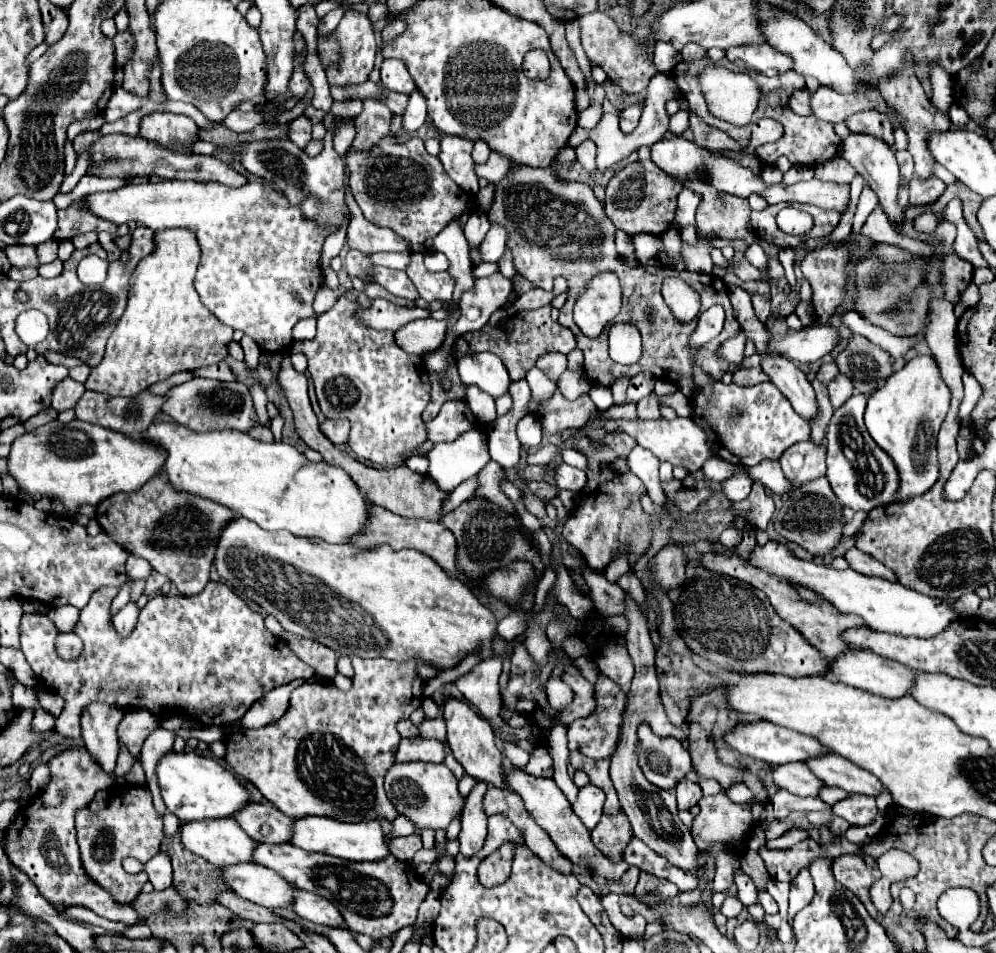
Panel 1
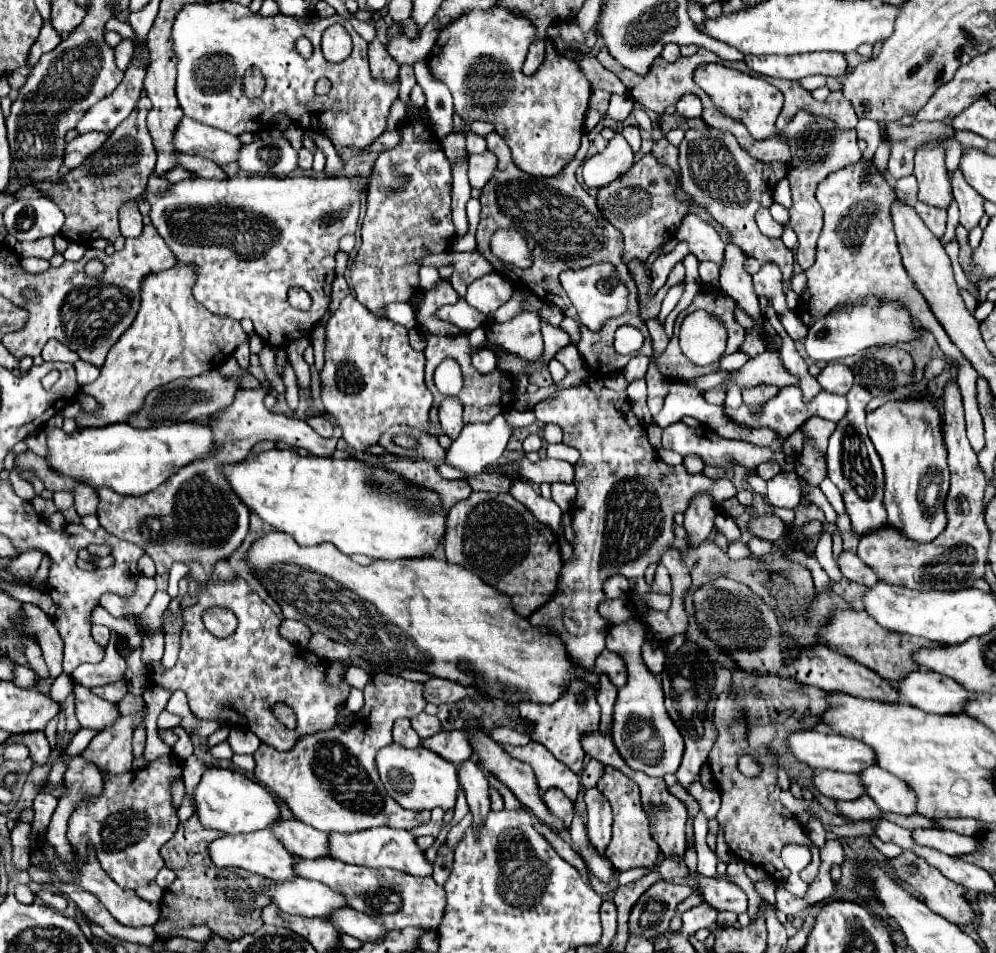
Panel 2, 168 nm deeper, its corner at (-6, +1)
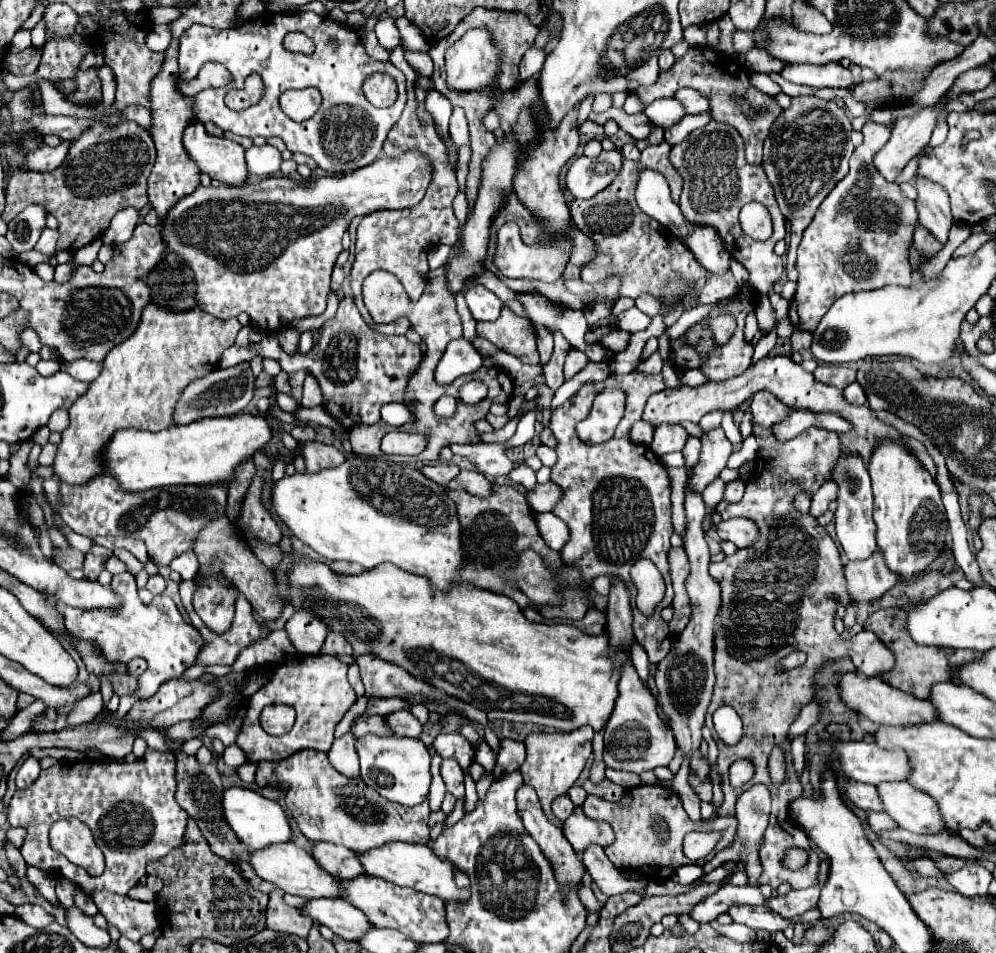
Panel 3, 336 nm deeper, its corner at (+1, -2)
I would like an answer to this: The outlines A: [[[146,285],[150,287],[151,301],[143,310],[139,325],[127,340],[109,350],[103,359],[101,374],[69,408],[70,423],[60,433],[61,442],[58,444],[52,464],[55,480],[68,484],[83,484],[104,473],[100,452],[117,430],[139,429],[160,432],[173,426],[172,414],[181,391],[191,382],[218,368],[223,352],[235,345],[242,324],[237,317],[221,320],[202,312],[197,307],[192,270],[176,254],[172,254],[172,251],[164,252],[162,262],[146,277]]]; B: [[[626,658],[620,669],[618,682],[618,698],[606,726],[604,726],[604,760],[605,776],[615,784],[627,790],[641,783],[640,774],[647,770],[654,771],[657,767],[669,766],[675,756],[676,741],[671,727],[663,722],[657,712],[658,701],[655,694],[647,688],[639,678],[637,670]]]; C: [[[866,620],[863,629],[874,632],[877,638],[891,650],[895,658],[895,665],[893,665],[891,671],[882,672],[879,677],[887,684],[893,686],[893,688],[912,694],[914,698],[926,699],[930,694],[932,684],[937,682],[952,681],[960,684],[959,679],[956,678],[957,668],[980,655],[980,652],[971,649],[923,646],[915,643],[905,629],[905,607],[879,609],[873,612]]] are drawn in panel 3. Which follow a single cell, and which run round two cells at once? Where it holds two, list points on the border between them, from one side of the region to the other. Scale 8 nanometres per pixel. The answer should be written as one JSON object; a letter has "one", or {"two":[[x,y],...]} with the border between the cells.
{"A":{"two":[[151,301],[177,310],[196,307]]},"B":{"two":[[606,767],[629,770],[639,775]]},"C":"one"}

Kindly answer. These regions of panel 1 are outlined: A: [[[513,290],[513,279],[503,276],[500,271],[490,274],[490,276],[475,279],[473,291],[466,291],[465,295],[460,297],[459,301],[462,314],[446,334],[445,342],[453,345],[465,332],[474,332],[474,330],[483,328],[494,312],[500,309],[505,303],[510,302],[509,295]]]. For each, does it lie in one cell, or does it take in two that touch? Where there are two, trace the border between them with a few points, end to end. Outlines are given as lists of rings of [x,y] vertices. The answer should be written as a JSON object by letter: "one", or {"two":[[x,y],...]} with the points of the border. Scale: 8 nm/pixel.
{"A":"one"}

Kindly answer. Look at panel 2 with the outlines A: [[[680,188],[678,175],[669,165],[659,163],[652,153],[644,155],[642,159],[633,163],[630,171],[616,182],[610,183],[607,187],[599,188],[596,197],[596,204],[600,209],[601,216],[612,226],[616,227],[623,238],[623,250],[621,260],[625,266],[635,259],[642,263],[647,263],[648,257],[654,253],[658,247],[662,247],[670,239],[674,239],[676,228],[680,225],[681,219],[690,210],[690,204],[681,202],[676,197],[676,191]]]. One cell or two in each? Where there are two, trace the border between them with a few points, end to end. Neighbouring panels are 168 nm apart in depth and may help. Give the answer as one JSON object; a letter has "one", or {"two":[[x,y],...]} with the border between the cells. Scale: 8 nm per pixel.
{"A":"one"}

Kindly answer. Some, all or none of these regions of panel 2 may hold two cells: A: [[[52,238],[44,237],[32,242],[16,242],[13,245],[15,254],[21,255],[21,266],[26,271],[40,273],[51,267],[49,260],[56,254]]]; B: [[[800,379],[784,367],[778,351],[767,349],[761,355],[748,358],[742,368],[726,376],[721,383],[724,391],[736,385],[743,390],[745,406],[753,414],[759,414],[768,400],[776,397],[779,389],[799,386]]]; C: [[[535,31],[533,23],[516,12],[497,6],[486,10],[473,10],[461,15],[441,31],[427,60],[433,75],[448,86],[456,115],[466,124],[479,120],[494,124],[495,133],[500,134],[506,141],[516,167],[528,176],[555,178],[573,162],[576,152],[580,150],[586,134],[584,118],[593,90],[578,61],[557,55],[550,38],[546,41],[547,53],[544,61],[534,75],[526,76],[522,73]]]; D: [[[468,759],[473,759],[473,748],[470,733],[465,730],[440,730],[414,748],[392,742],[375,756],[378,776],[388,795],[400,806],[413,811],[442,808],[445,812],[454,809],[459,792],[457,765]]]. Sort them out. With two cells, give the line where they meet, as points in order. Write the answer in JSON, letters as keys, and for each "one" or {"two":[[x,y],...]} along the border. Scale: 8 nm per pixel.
{"A":{"two":[[21,258],[38,256],[48,260]]},"B":{"two":[[779,388],[774,385],[756,385],[743,390]]},"C":"one","D":{"two":[[422,743],[439,754],[456,765]]}}

